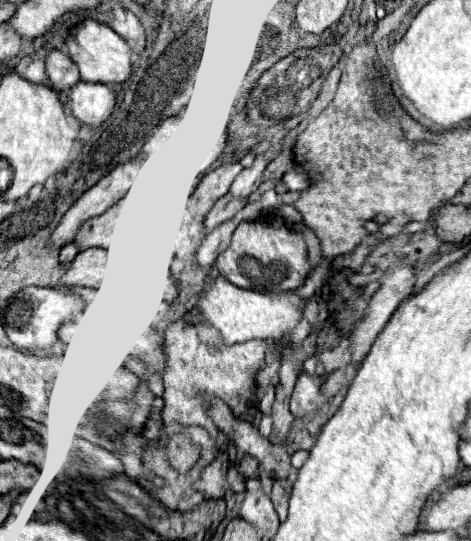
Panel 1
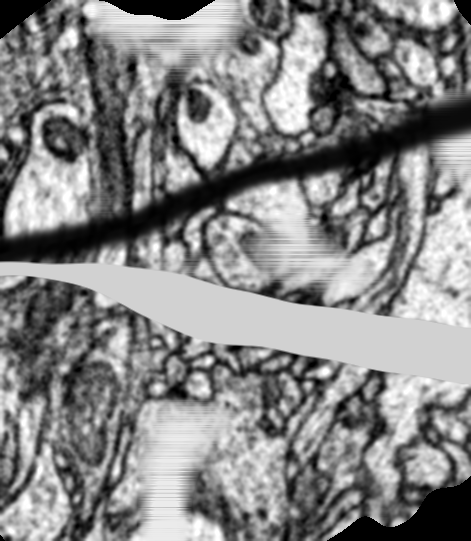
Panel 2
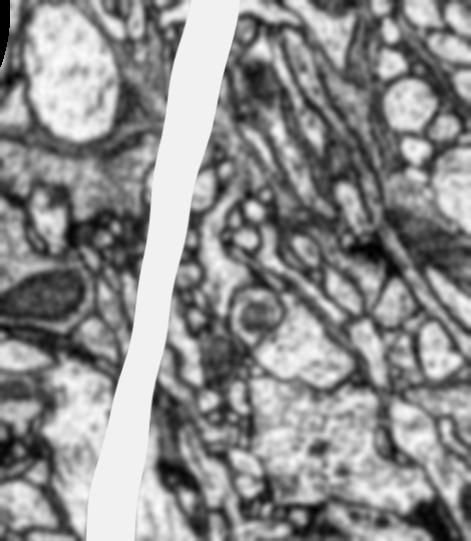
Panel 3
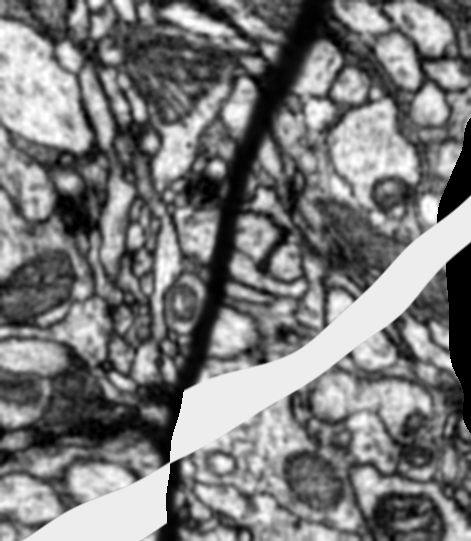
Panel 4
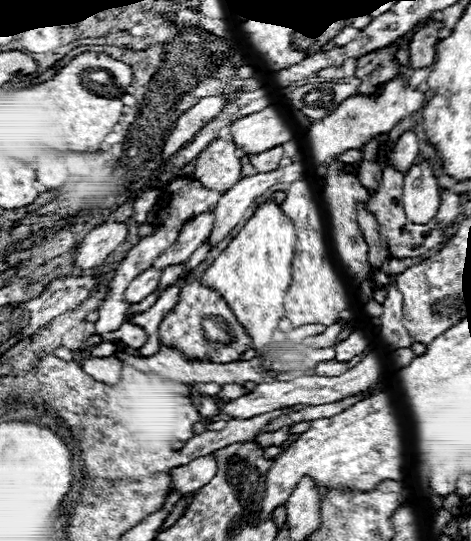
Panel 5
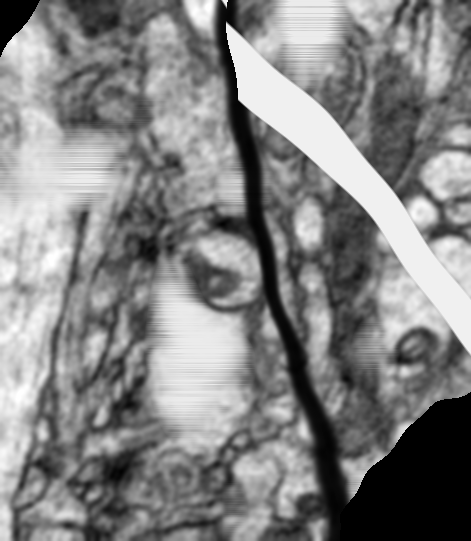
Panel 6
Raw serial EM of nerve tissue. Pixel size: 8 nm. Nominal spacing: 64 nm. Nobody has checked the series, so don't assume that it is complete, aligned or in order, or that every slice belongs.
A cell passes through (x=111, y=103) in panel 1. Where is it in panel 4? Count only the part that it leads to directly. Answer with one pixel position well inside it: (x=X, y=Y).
(x=319, y=113)

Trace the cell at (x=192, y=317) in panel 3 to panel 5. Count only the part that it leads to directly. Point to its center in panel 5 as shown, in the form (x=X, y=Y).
(x=230, y=391)

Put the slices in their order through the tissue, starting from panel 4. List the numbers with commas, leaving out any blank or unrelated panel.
4, 3, 5, 2, 6, 1

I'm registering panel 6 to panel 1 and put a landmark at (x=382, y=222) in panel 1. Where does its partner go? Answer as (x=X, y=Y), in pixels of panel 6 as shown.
(x=169, y=160)

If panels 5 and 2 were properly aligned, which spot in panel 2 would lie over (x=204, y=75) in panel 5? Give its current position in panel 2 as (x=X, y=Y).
(x=125, y=73)

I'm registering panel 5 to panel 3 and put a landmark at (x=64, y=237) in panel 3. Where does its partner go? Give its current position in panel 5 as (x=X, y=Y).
(x=188, y=469)

